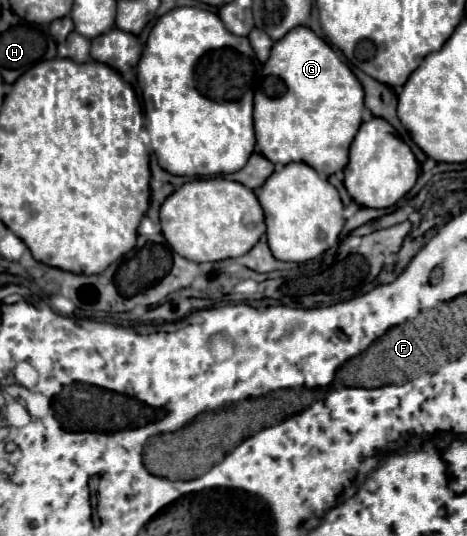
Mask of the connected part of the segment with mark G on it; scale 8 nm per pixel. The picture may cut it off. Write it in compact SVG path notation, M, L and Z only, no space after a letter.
M297 26L273 44L271 56L263 66L263 86L254 95L253 123L257 152L273 164L305 162L323 176L331 176L345 168L349 146L361 126L364 111L364 91L345 62L333 52L333 48L321 40L311 28Z

